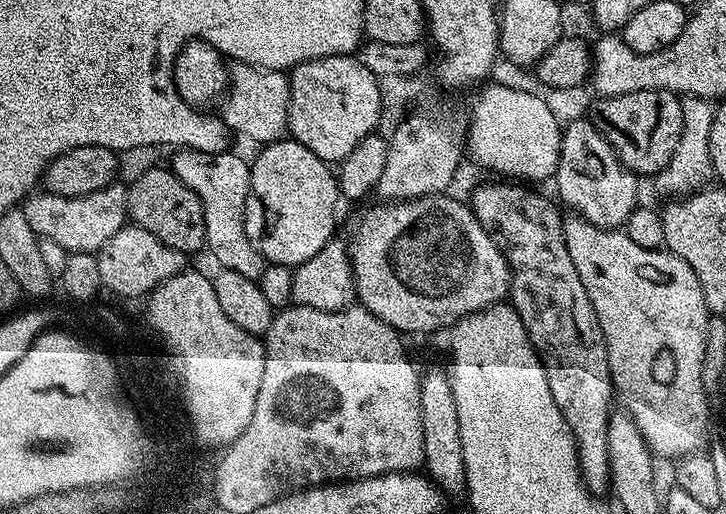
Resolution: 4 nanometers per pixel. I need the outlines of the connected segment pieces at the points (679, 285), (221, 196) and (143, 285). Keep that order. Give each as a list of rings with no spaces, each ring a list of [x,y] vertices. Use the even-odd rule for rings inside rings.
[[[575,214],[563,217],[566,250],[574,261],[574,270],[586,286],[586,294],[594,306],[594,314],[608,351],[612,387],[631,416],[653,457],[679,458],[699,453],[710,440],[710,394],[702,382],[702,358],[706,350],[706,330],[710,313],[702,298],[698,277],[682,258],[655,248],[642,250],[630,242],[623,230],[599,228]]]
[[[181,148],[175,153],[177,156],[173,158],[172,164],[170,163],[170,170],[183,184],[190,186],[190,190],[194,190],[194,194],[198,194],[198,198],[202,202],[202,210],[206,218],[204,243],[207,251],[212,251],[213,258],[218,262],[217,265],[220,268],[235,270],[237,274],[242,274],[251,280],[259,281],[266,261],[254,240],[248,237],[248,228],[244,225],[244,211],[248,208],[248,200],[250,201],[252,191],[252,183],[250,182],[252,170],[249,161],[247,159],[244,161],[242,157],[235,156],[234,152],[229,150],[213,154],[196,152],[193,148]]]
[[[131,222],[110,238],[110,242],[102,245],[99,252],[95,253],[98,262],[98,274],[101,285],[109,288],[116,296],[141,296],[147,297],[162,282],[174,278],[174,274],[185,271],[185,253],[166,246],[166,242],[158,242],[150,230],[142,230]]]

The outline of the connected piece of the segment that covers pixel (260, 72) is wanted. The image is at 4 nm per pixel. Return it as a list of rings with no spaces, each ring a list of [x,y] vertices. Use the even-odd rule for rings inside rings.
[[[239,62],[231,65],[228,74],[228,90],[219,105],[220,116],[223,127],[227,128],[229,133],[245,136],[248,140],[253,140],[256,146],[273,144],[276,140],[285,139],[288,132],[288,107],[290,106],[290,86],[288,85],[288,76],[283,71],[277,70],[272,66],[260,66],[255,64],[241,64]]]

